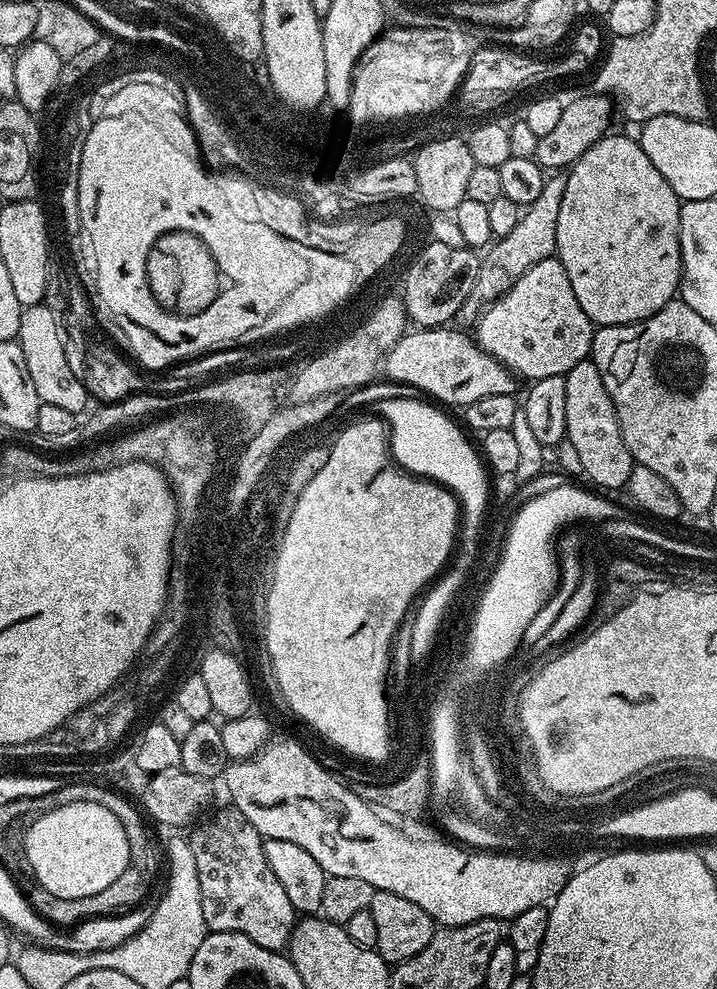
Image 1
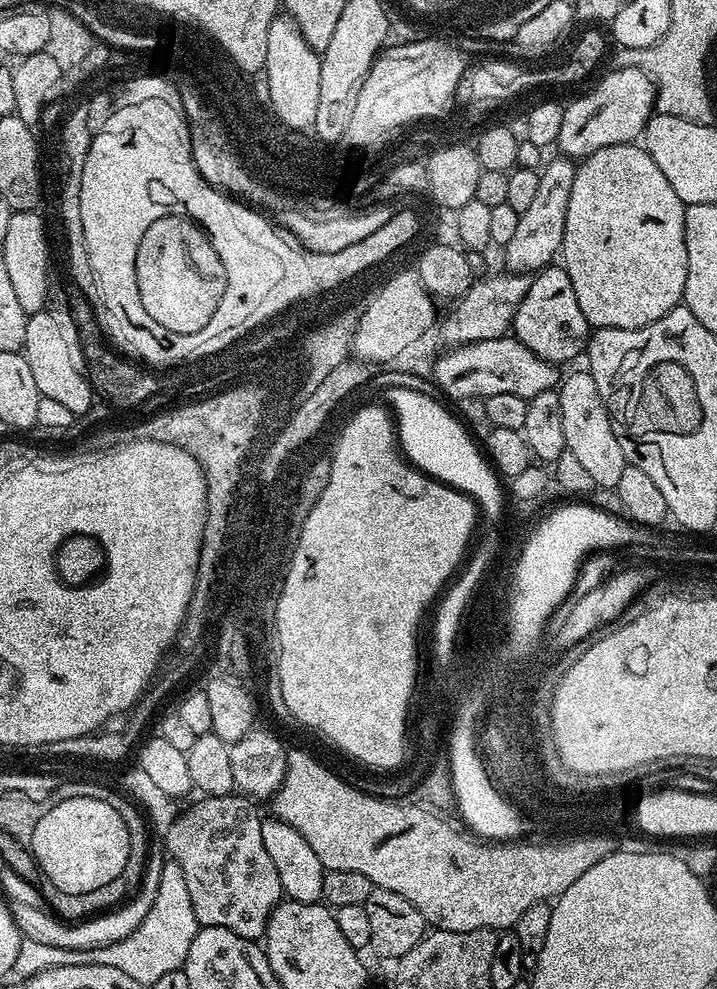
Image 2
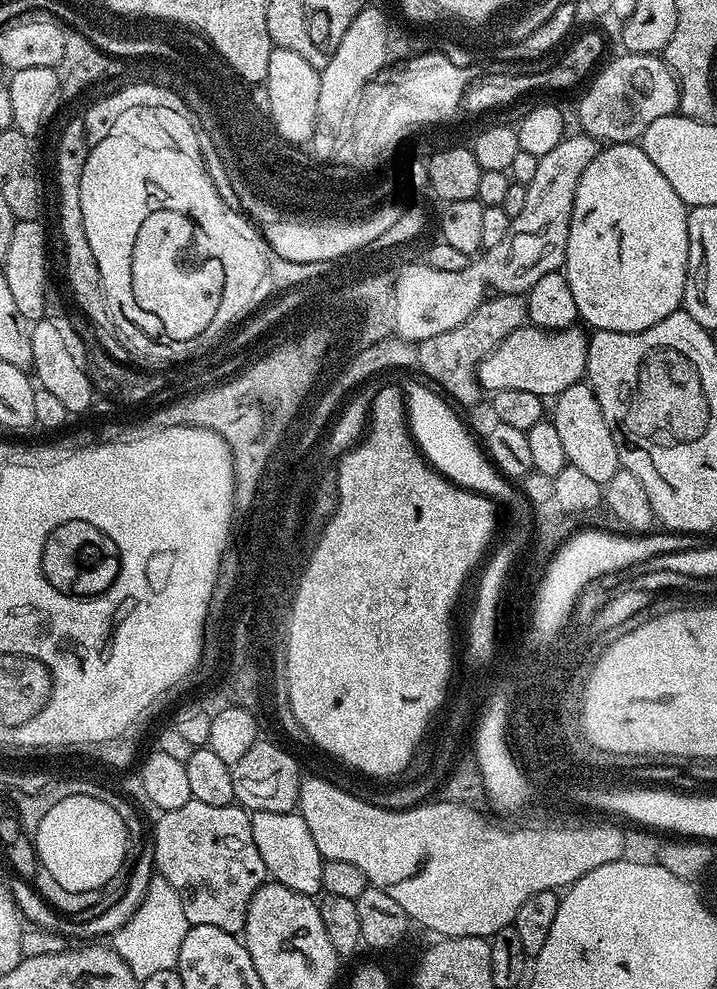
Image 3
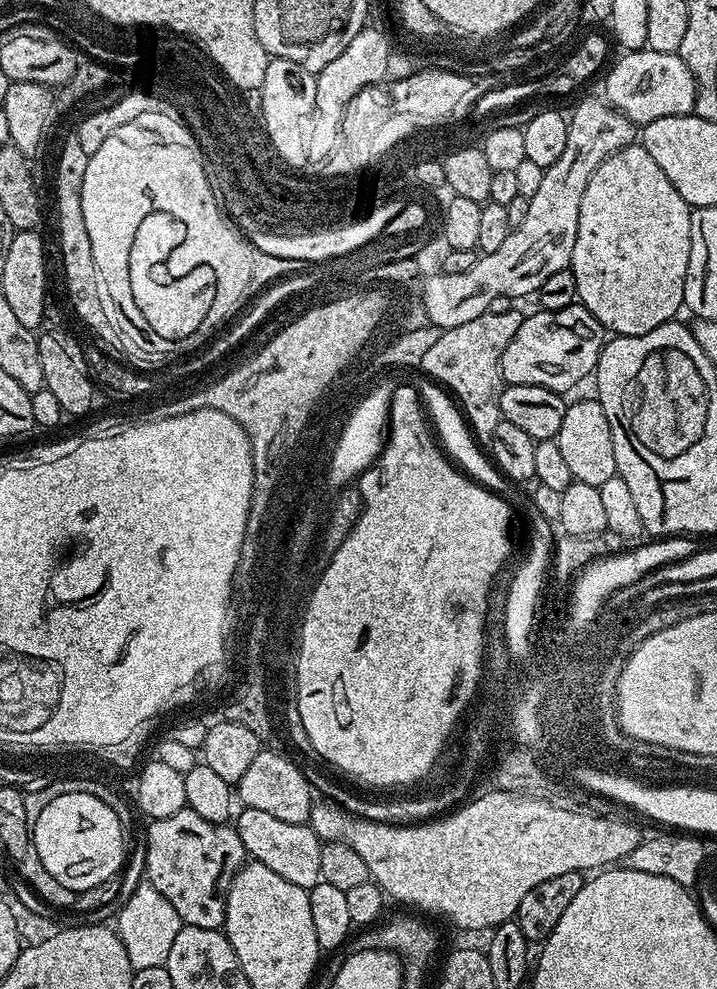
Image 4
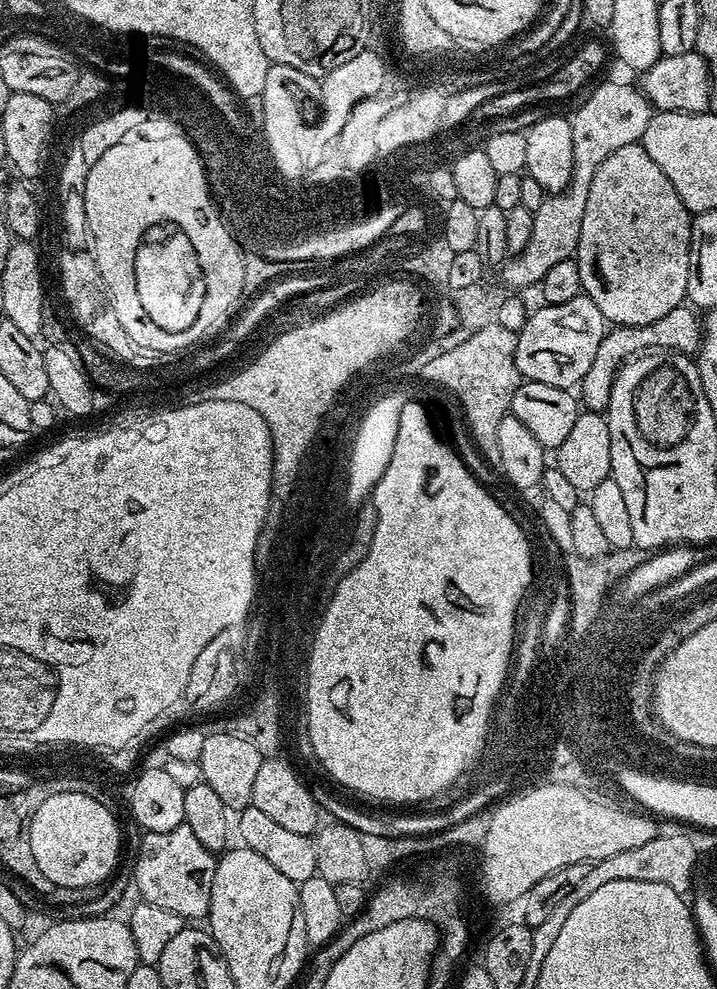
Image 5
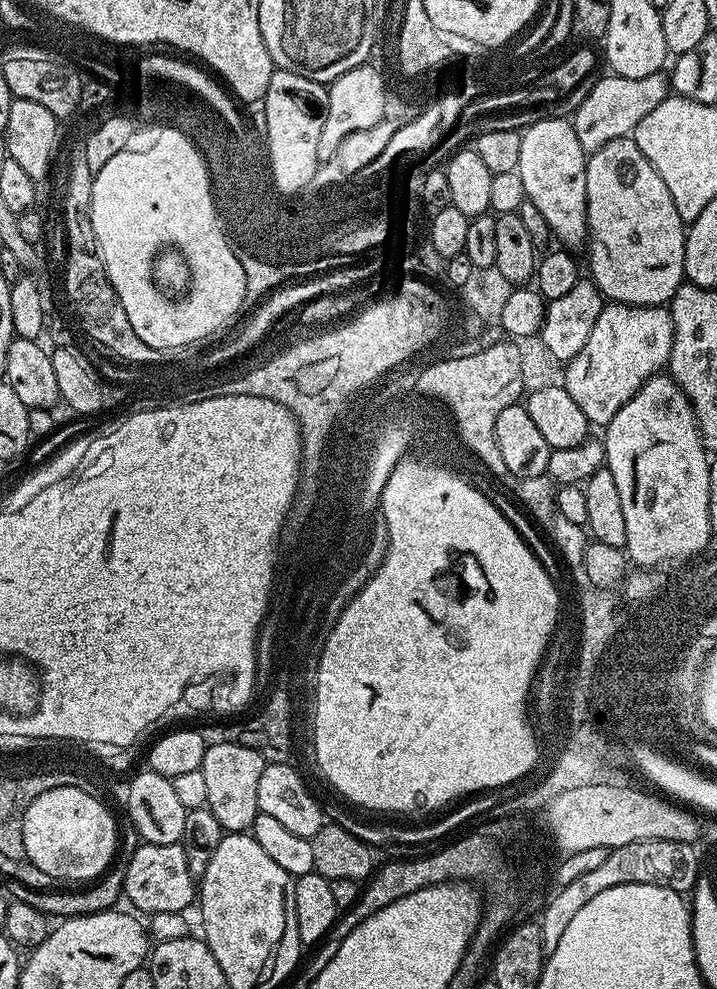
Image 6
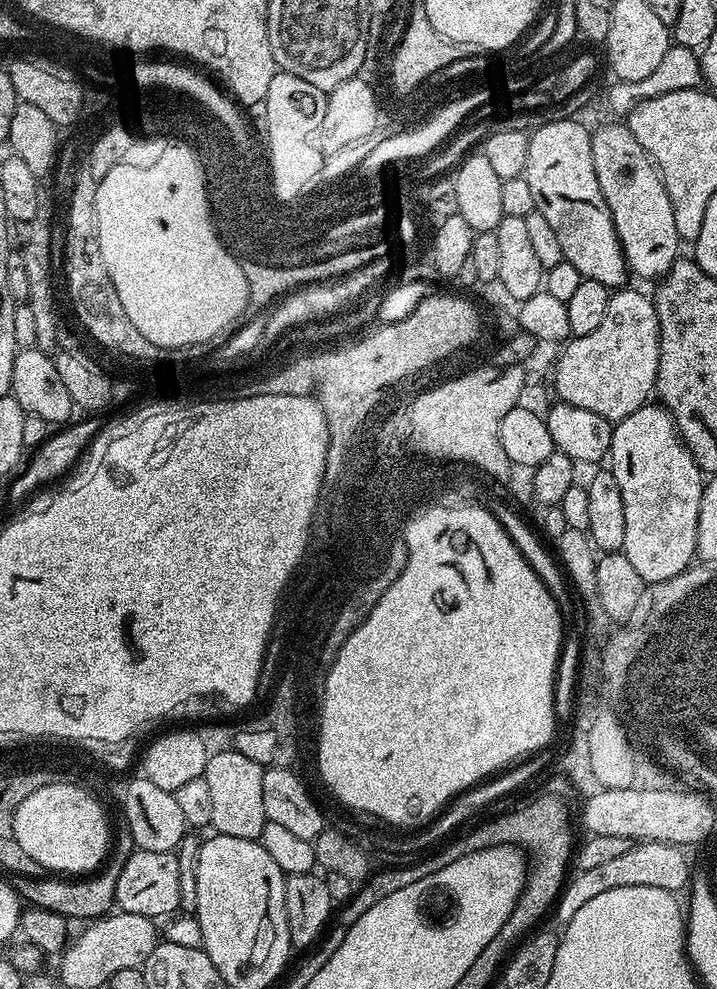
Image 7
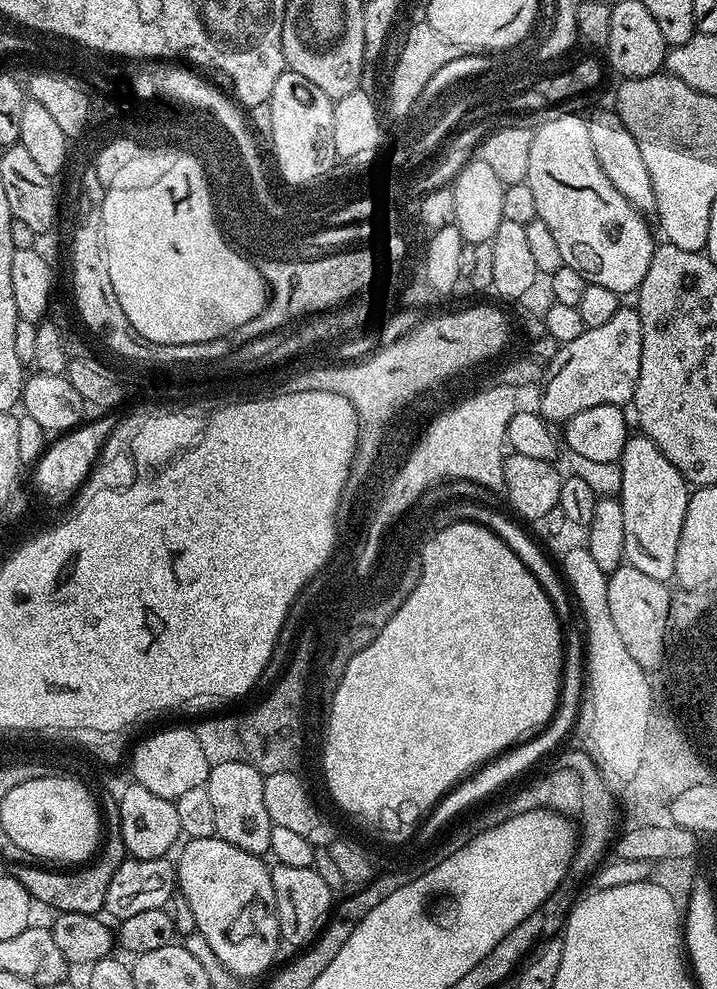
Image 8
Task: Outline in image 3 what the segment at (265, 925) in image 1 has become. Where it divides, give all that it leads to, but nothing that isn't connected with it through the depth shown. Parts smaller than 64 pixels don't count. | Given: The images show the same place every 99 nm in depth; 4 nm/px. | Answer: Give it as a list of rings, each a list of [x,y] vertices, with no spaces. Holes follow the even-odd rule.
[[[191,799],[186,802],[186,806],[160,812],[157,817],[156,829],[150,839],[155,871],[166,878],[170,886],[174,886],[189,925],[218,926],[218,930],[243,933],[250,898],[269,879],[266,862],[262,862],[262,854],[258,854],[258,846],[254,846],[254,834],[250,834],[251,815],[235,803],[209,806],[206,802]]]

